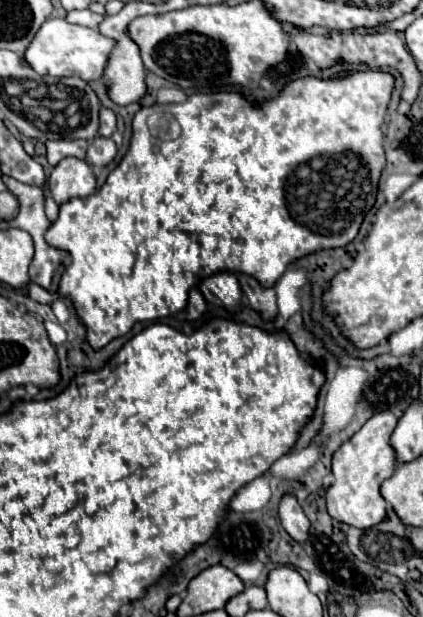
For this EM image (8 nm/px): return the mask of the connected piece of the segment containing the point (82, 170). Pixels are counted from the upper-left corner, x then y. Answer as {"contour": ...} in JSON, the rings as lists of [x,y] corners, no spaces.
{"contour":[[[65,158],[47,176],[49,194],[57,204],[65,204],[71,198],[87,198],[95,192],[95,176],[85,160]]]}

